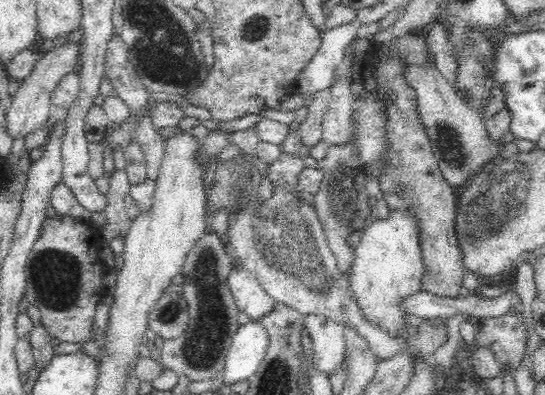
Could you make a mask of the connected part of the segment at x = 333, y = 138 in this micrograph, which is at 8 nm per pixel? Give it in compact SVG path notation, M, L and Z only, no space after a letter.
M336 75L329 86L331 101L322 122L322 139L328 146L346 142L351 135L353 98L350 88L353 82L350 77Z

